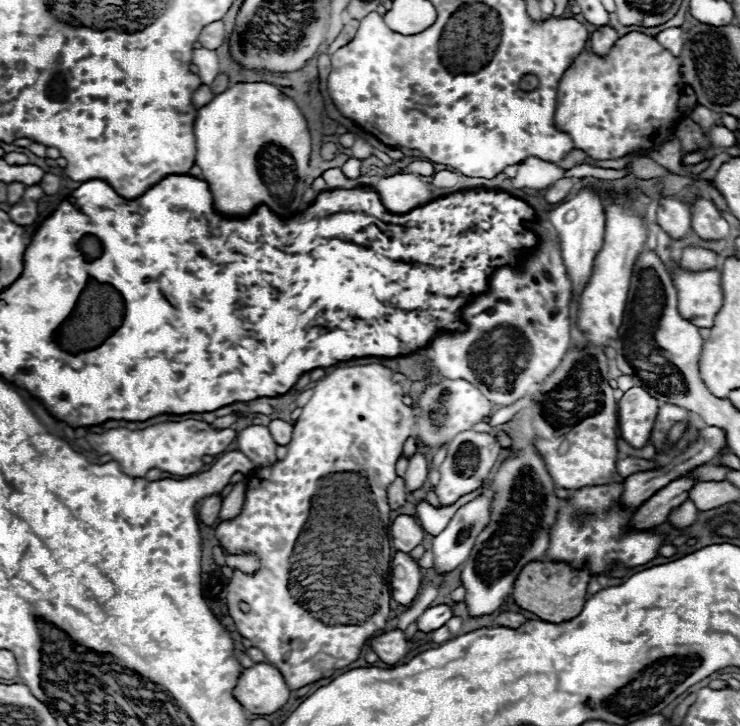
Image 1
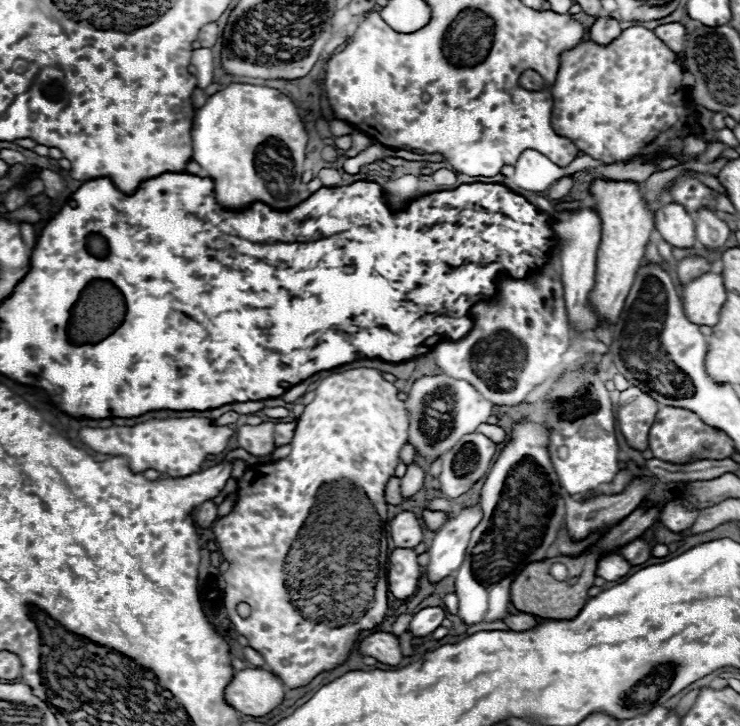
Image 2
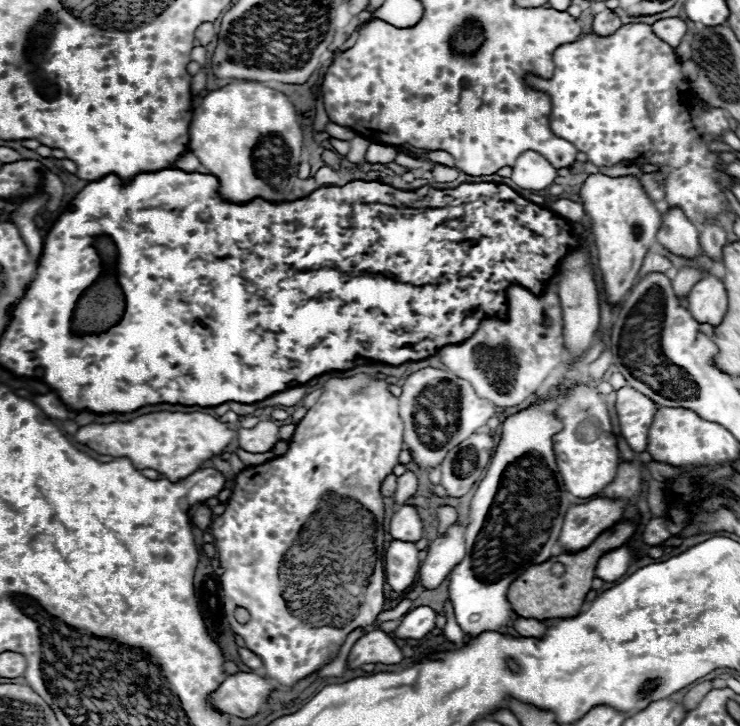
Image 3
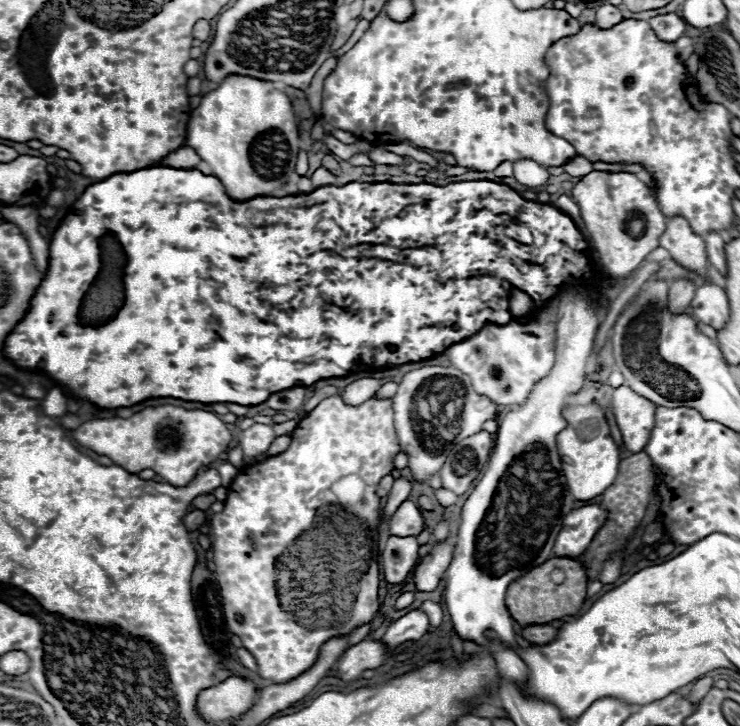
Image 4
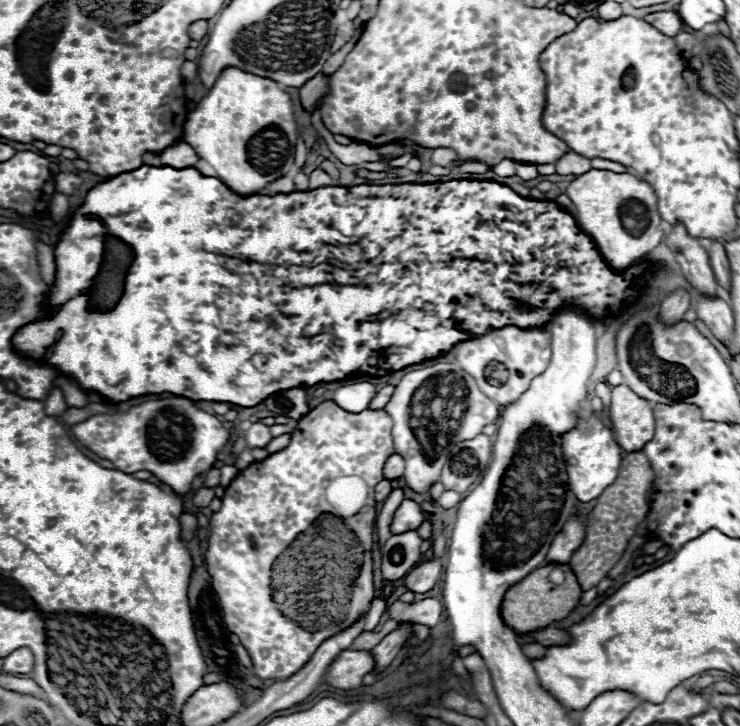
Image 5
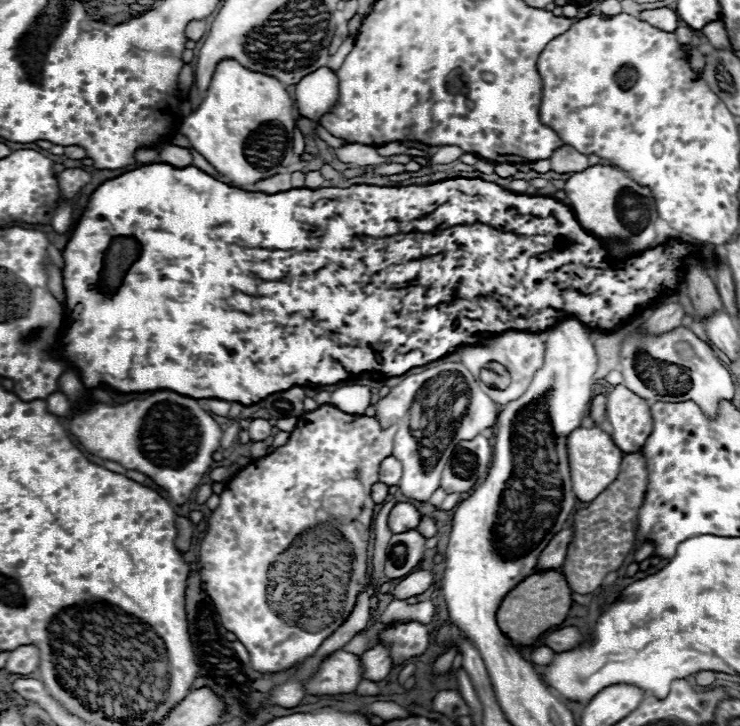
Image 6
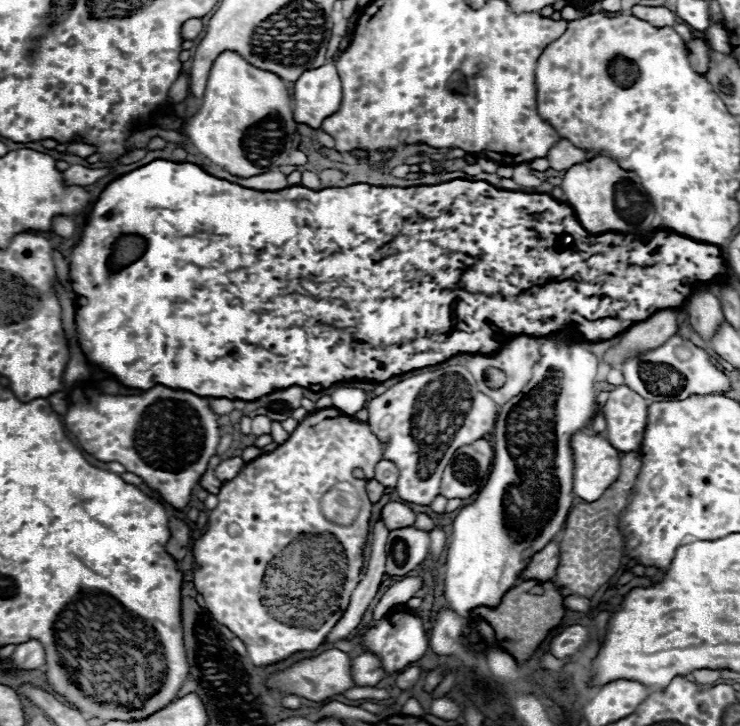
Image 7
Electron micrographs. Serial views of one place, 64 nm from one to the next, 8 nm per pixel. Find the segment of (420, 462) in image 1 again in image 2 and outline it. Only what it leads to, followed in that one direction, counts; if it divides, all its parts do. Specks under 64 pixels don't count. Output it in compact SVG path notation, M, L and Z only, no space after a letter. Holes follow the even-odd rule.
M416 462L408 464L408 472L400 478L402 496L408 498L408 496L416 494L416 492L422 488L422 484L424 484L424 470L422 470Z

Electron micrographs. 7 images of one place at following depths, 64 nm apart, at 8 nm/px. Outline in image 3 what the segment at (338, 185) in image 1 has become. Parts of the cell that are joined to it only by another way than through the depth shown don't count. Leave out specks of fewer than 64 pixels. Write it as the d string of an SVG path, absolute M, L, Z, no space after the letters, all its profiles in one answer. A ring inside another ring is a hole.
M322 166L322 168L314 174L314 180L316 180L320 186L344 186L348 183L344 178L340 178L337 171L328 168L328 166Z

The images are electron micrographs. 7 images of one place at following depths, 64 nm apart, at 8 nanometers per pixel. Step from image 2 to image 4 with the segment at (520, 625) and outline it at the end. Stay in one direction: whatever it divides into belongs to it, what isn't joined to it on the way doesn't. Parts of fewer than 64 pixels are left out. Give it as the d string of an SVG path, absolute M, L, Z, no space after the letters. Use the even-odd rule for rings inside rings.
M528 624L520 630L520 634L534 644L548 644L550 640L554 640L556 636L556 628L548 626L548 624Z

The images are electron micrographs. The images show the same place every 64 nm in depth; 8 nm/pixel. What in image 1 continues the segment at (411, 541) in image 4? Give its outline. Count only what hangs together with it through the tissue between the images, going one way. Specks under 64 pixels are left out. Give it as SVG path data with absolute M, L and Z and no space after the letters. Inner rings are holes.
M396 552L390 568L392 568L392 578L390 578L392 598L402 606L410 606L420 590L422 582L420 566L406 552Z

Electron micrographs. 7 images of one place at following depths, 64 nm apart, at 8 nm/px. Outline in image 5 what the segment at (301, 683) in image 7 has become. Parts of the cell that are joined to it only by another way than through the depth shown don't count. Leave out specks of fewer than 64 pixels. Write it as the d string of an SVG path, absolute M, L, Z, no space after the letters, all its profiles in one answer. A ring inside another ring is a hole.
M344 650L330 664L322 682L328 682L336 688L358 688L362 684L362 676L372 670L374 658L370 650Z

